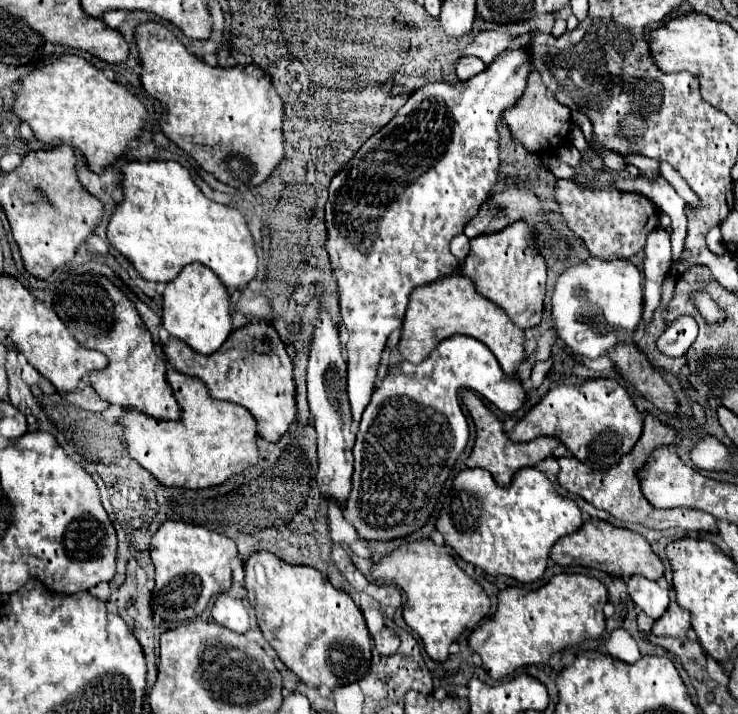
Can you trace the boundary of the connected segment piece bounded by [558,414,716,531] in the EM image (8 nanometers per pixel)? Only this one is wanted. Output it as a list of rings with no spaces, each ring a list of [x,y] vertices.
[[[647,414],[644,419],[644,431],[642,437],[638,439],[638,443],[634,445],[634,449],[612,469],[608,471],[590,471],[590,467],[586,467],[584,463],[580,463],[576,457],[560,457],[558,465],[560,465],[560,473],[558,473],[558,483],[570,491],[580,495],[584,501],[588,501],[590,505],[608,511],[610,515],[614,515],[620,521],[630,521],[630,523],[642,523],[650,529],[670,529],[670,527],[680,527],[686,531],[716,531],[716,519],[712,515],[697,509],[673,508],[673,509],[656,509],[652,507],[646,497],[640,491],[640,481],[636,477],[638,467],[642,467],[648,457],[652,455],[652,451],[660,445],[670,445],[677,443],[677,431],[652,415]]]

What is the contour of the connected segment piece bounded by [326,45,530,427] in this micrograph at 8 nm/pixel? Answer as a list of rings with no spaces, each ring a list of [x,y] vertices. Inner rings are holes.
[[[520,45],[514,51],[502,53],[494,59],[492,65],[488,65],[486,71],[482,71],[480,75],[458,83],[458,85],[450,85],[450,83],[428,83],[422,89],[418,89],[408,101],[406,105],[396,113],[396,117],[382,127],[378,133],[374,133],[360,149],[358,153],[350,159],[350,163],[332,179],[330,183],[330,195],[328,195],[328,203],[326,203],[326,229],[328,229],[328,241],[326,241],[326,251],[330,255],[330,269],[336,277],[336,291],[338,291],[338,305],[340,305],[340,317],[344,323],[344,329],[348,331],[348,341],[346,341],[346,353],[348,353],[348,397],[350,397],[350,405],[352,405],[352,415],[354,415],[354,427],[360,423],[360,417],[366,409],[366,405],[370,403],[372,391],[374,391],[374,379],[376,379],[376,369],[378,369],[378,361],[380,361],[380,353],[390,337],[390,333],[398,327],[402,327],[404,321],[404,311],[408,305],[408,295],[414,287],[424,285],[424,283],[432,283],[440,277],[452,275],[456,271],[456,267],[460,265],[460,261],[454,259],[454,255],[450,253],[450,241],[464,231],[464,227],[476,217],[480,205],[484,203],[484,199],[488,199],[492,185],[496,183],[498,177],[498,165],[500,165],[500,157],[498,157],[498,121],[502,117],[502,113],[512,107],[516,103],[516,99],[524,93],[526,81],[528,81],[528,73],[530,73],[530,63],[528,63],[528,51],[524,51],[524,45]]]

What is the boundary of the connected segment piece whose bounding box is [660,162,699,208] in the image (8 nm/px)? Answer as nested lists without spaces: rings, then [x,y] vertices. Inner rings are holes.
[[[661,162],[660,173],[675,189],[675,191],[682,197],[686,203],[694,208],[699,207],[698,196],[690,189],[686,181],[680,174],[668,163]]]

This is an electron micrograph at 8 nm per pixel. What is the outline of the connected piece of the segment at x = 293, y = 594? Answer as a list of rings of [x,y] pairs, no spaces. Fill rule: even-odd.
[[[256,551],[244,563],[244,589],[246,597],[252,605],[254,597],[254,611],[258,619],[258,627],[272,649],[276,649],[282,663],[298,675],[310,687],[326,685],[328,689],[336,689],[354,681],[360,681],[370,667],[370,651],[372,651],[372,637],[368,633],[366,621],[362,611],[356,607],[352,597],[336,587],[314,567],[308,565],[288,565],[280,557],[268,551]]]

